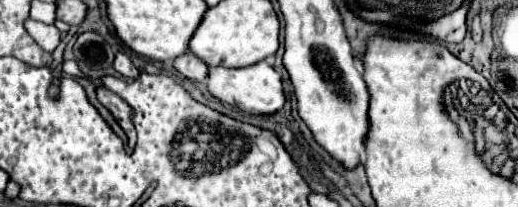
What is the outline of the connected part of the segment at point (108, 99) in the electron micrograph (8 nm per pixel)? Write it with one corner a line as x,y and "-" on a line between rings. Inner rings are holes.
98,88
98,98
100,102
114,114
114,118
118,120
118,124
122,126
122,130
126,132
128,136
128,142
130,142
130,148
134,148
134,124
132,124
132,116
134,116
134,110
114,92
110,92
108,88

